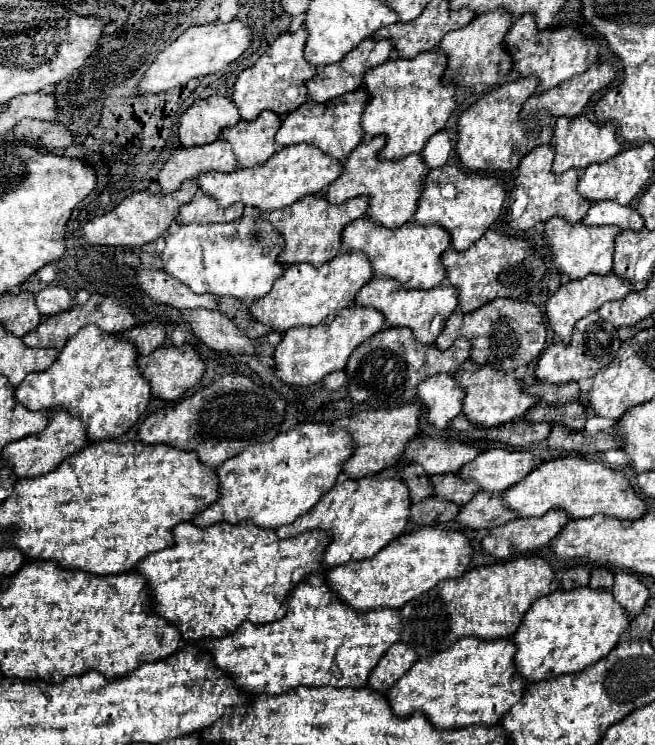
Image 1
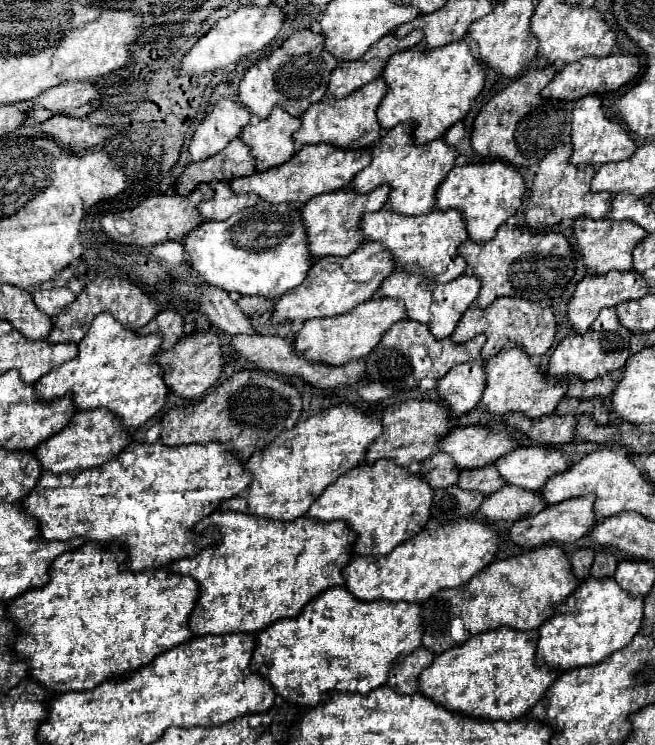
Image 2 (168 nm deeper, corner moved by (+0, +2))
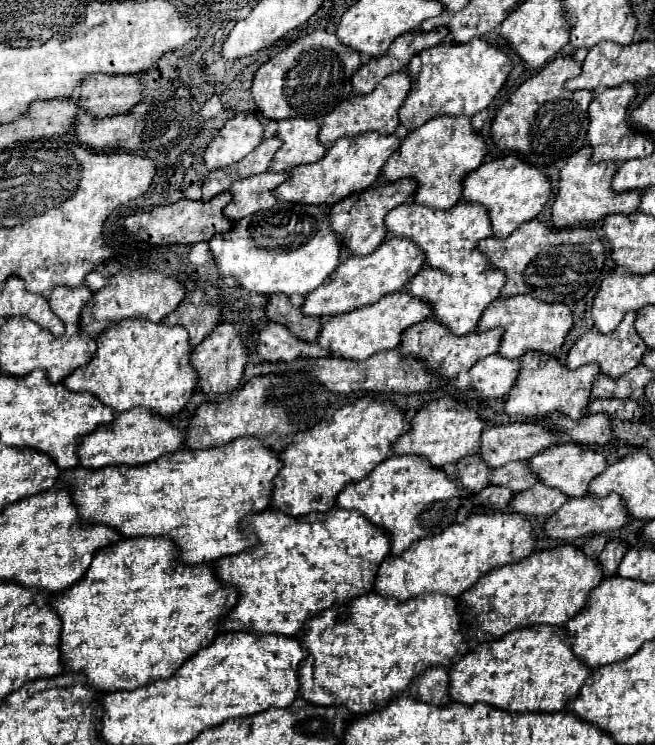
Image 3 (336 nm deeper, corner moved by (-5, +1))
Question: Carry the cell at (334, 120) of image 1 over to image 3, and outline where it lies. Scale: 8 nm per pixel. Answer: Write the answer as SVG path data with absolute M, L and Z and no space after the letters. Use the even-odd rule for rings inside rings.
M398 71L398 73L392 73L390 77L382 79L382 83L378 83L378 89L374 89L374 93L348 97L346 101L342 101L342 105L338 105L338 109L334 109L332 113L328 113L324 117L324 127L320 129L320 141L324 145L330 145L336 139L362 135L362 133L368 133L368 131L376 131L376 133L382 133L382 135L394 133L398 123L400 123L398 111L408 97L410 85L412 85L410 75L406 71Z

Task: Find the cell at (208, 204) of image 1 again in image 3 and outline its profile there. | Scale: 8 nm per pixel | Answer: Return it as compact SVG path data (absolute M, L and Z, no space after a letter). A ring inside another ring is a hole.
M268 171L262 175L252 175L242 181L236 181L230 189L234 193L234 197L232 197L230 205L226 205L226 209L224 209L226 217L230 217L232 221L240 221L248 215L274 207L276 197L272 191L288 179L290 179L288 171L284 171L284 173Z

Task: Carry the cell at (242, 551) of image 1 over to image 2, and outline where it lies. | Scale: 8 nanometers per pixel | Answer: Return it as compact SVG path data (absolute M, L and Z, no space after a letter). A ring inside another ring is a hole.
M213 512L193 528L193 534L203 536L211 526L215 526L221 536L217 544L209 544L193 558L175 560L167 566L173 574L191 576L199 584L199 598L189 616L189 628L195 636L223 636L231 632L255 634L281 618L297 616L301 608L325 588L343 584L341 570L351 560L349 540L353 540L353 536L349 536L349 528L345 528L341 520L333 520L333 524L309 524L305 518L277 522L243 512Z

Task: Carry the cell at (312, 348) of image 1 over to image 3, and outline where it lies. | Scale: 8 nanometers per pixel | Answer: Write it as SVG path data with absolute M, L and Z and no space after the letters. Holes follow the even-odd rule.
M396 291L390 295L384 295L380 301L354 309L344 315L336 315L330 321L322 323L322 331L316 339L318 345L324 349L330 349L334 355L342 359L368 359L374 353L386 351L386 349L396 349L402 341L402 333L424 319L432 315L430 303L406 293L406 291Z

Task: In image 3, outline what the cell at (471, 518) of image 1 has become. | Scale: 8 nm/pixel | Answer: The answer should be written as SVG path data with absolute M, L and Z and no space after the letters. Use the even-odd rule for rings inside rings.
M536 483L532 489L526 489L522 493L516 493L516 497L510 503L510 509L520 515L538 517L538 515L552 515L556 513L570 497L562 493L560 489L546 487L542 483Z

